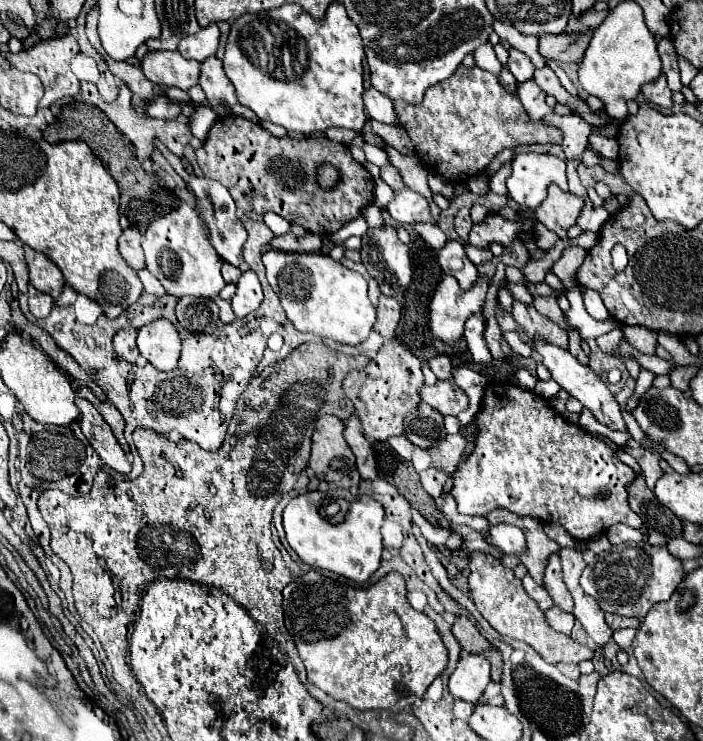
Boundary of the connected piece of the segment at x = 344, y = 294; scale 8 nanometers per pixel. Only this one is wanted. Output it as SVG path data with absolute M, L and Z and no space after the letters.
M268 250L262 254L266 278L276 290L288 320L300 332L312 332L340 344L360 344L372 330L376 308L368 298L368 282L362 274L348 270L324 254L294 254Z

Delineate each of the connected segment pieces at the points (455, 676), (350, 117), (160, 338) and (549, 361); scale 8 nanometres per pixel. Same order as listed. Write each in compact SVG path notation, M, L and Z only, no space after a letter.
M462 654L458 664L456 664L456 670L450 674L448 690L450 690L450 694L454 698L460 698L460 700L476 704L480 700L484 688L488 686L488 682L490 682L490 662L480 654Z
M332 2L326 10L326 16L320 20L314 20L312 16L308 16L308 12L304 12L298 4L284 4L276 10L268 10L262 14L244 14L238 20L232 22L232 30L228 36L228 44L226 44L226 54L224 54L224 72L230 78L230 82L234 82L236 88L236 96L238 102L246 108L252 108L252 112L262 118L262 120L272 120L280 126L284 126L286 130L294 130L300 134L308 134L308 132L324 132L326 128L332 126L340 126L340 128L350 128L360 132L366 120L364 114L364 102L362 102L362 92L364 92L364 84L362 84L362 58L364 58L364 48L362 48L362 40L358 34L356 24L348 18L344 6L340 2Z
M158 318L138 330L140 354L158 370L170 372L180 358L180 336L170 320Z
M534 344L534 346L536 346L534 350L538 352L538 356L542 358L542 364L550 370L552 380L554 380L562 390L566 390L566 392L568 392L572 398L576 398L584 408L588 408L600 424L608 426L610 430L622 430L622 432L626 430L626 424L624 424L624 420L622 420L622 412L620 412L618 402L614 400L612 392L606 388L606 384L602 382L602 378L600 378L594 370L590 370L590 368L584 366L584 364L580 364L568 350L554 348L554 346L550 346L550 344Z

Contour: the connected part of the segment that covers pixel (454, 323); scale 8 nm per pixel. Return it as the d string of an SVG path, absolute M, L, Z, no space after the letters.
M478 274L472 288L462 290L454 276L444 276L430 302L430 330L432 336L456 344L462 338L464 322L482 310L488 288L488 276Z

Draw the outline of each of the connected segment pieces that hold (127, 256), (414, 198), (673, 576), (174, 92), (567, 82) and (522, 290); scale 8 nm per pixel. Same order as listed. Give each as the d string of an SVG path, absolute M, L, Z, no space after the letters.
M130 226L122 232L122 236L118 238L118 250L122 254L122 258L126 260L126 264L132 268L132 270L142 270L146 268L144 264L144 252L140 248L140 232L138 228Z
M402 188L394 198L388 202L386 212L402 224L416 224L416 222L430 222L430 208L424 196L414 192L412 188Z
M640 542L610 546L608 550L596 554L596 560L584 568L580 576L580 586L598 602L604 612L634 616L642 620L656 602L664 602L672 596L682 578L682 566L668 552L668 548Z
M164 88L166 96L172 100L172 102L180 102L180 104L190 104L192 98L188 96L188 92L184 90L178 90L178 88Z
M550 61L547 63L547 66L549 66L555 74L558 76L562 86L574 97L580 98L578 91L572 81L569 79L569 77L566 75L566 73L558 66L558 63L556 61Z
M508 282L506 288L508 288L508 292L512 294L514 300L518 300L518 302L522 302L526 306L530 306L533 303L532 294L528 292L528 288L524 284L512 284L512 282Z

